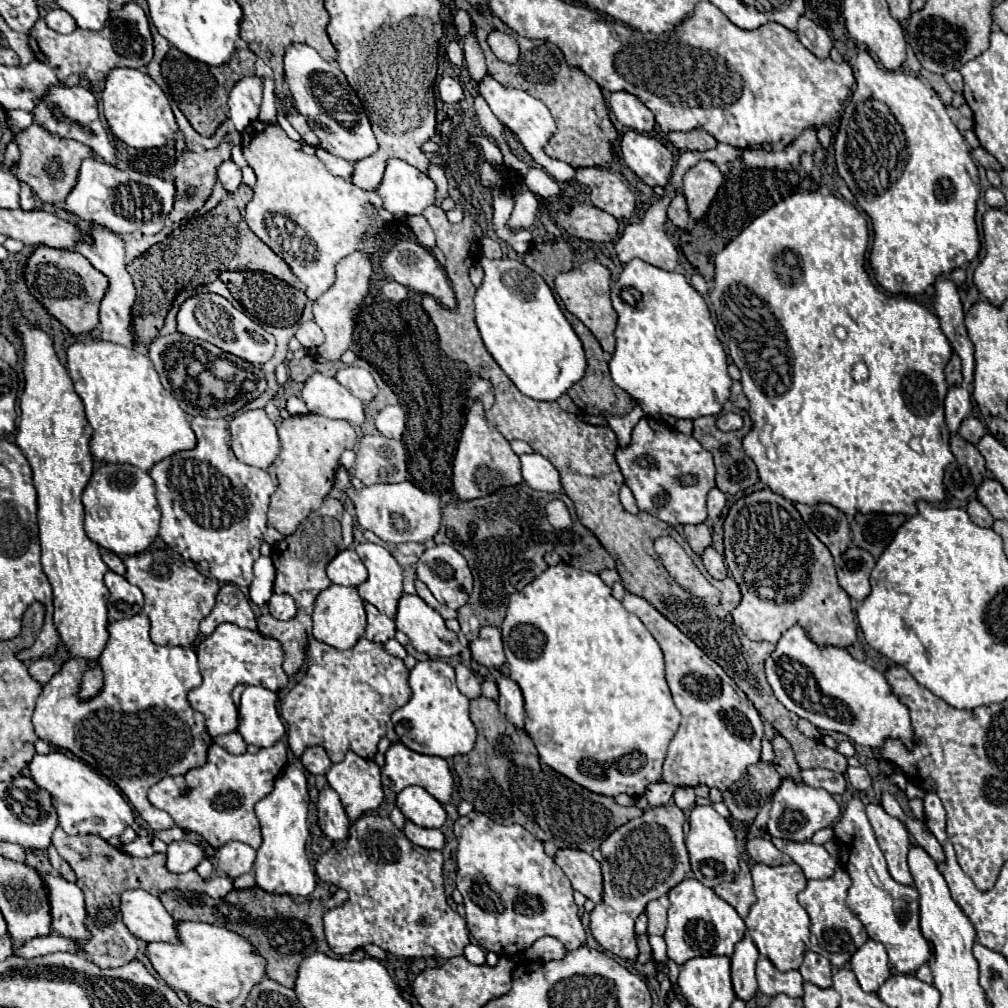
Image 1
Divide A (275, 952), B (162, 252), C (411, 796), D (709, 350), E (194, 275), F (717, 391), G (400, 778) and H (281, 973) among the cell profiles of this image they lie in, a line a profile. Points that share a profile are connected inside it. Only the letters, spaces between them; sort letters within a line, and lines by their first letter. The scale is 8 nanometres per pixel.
A H
B E
C
D F
G

